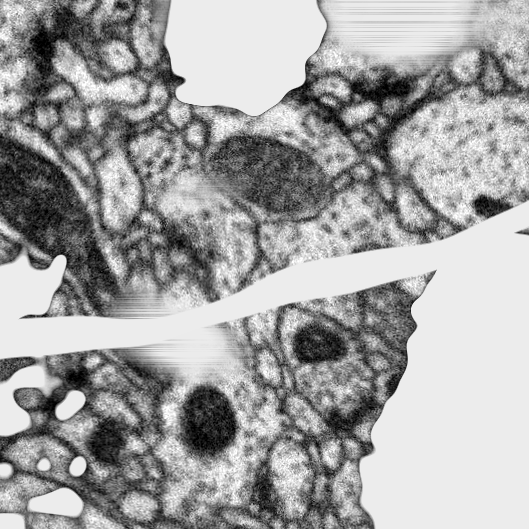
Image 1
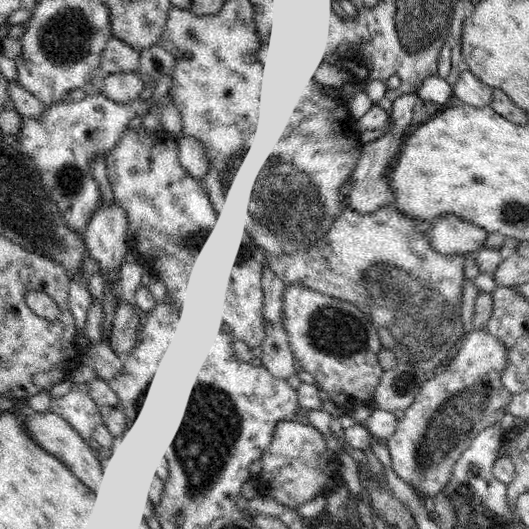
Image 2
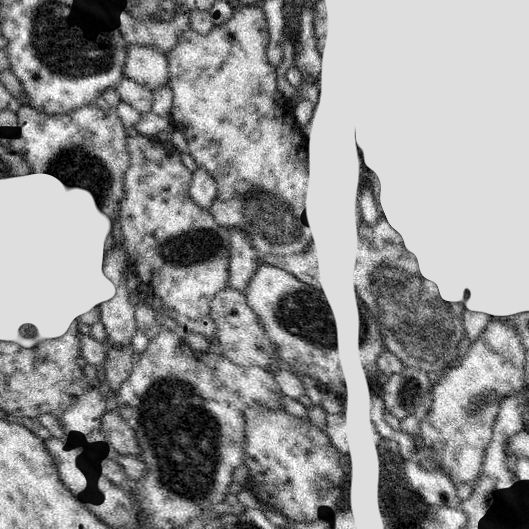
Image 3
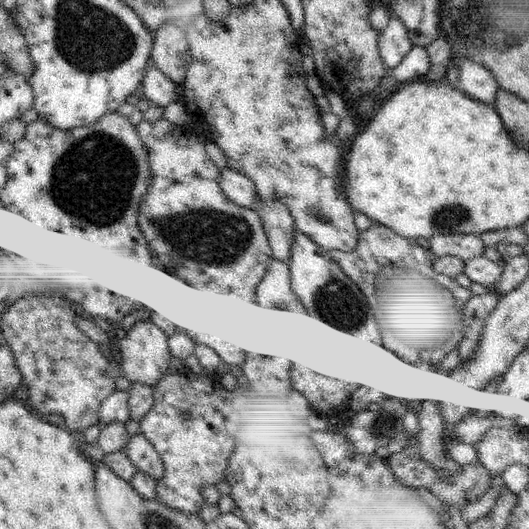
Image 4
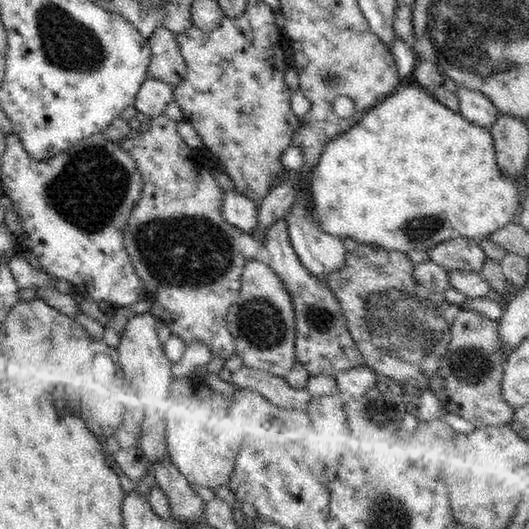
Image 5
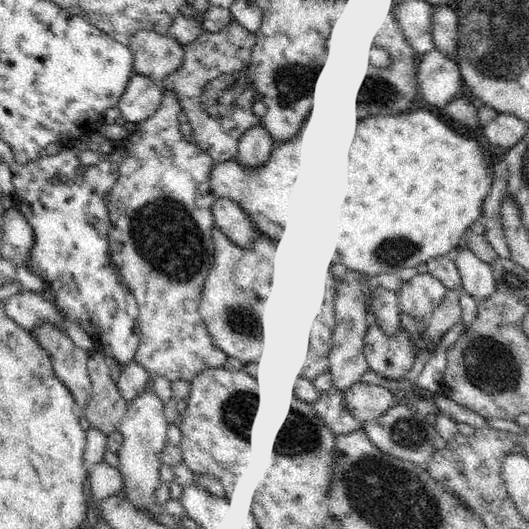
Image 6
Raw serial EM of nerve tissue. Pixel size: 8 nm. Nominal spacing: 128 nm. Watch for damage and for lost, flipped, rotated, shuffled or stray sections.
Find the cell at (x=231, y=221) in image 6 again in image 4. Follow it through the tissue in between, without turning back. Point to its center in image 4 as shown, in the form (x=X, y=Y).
(x=241, y=191)

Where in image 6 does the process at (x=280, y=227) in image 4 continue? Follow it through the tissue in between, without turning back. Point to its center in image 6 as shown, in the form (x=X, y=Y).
(x=288, y=63)

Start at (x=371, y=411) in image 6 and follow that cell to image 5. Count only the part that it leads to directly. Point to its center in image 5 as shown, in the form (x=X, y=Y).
(x=353, y=384)

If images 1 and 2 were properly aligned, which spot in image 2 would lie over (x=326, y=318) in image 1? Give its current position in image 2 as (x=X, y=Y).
(x=340, y=308)

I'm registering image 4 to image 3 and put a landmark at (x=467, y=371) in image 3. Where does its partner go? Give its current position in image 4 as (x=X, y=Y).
(x=460, y=356)

